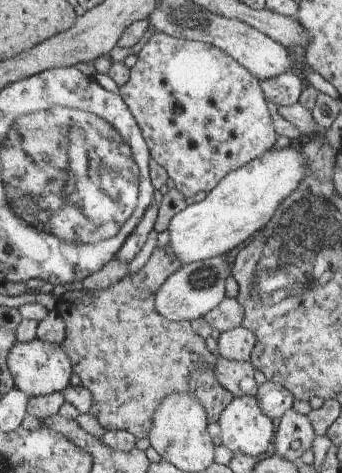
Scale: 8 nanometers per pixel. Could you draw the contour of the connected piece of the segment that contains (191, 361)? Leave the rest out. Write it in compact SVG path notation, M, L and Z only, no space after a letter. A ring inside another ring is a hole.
M169 243L162 248L155 248L147 263L135 274L128 274L124 280L126 290L93 290L84 298L70 302L64 300L58 304L58 312L66 324L66 339L62 348L73 363L74 371L80 378L81 385L92 392L94 406L90 414L107 431L124 430L136 439L149 439L154 428L154 416L162 400L172 392L190 392L200 398L208 414L208 423L219 423L224 410L235 400L234 394L218 382L216 366L218 357L210 352L202 334L198 334L189 321L172 322L158 313L155 301L158 290L166 280L183 266L180 258L172 252ZM208 356L208 372L200 370L200 358Z

